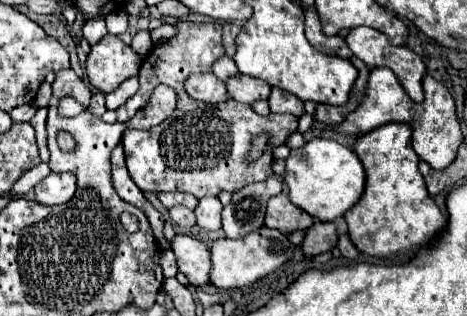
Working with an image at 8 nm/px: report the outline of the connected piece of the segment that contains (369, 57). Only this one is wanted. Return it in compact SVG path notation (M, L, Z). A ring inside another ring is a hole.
M356 27L356 29L352 29L348 33L348 37L346 37L346 43L352 49L352 53L356 57L360 57L368 67L388 67L388 69L392 69L412 101L416 101L416 103L424 101L422 77L426 73L426 67L422 65L422 59L414 51L410 51L406 45L394 47L384 33L380 33L376 29L370 29L370 27Z

